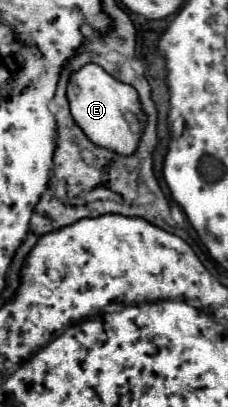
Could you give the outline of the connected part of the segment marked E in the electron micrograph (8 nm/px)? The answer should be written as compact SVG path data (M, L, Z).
M89 62L69 76L67 100L73 120L93 144L117 154L133 154L137 138L141 138L141 130L145 128L145 118L141 118L141 106L137 106L137 90L133 90L133 86L115 80L99 64Z

